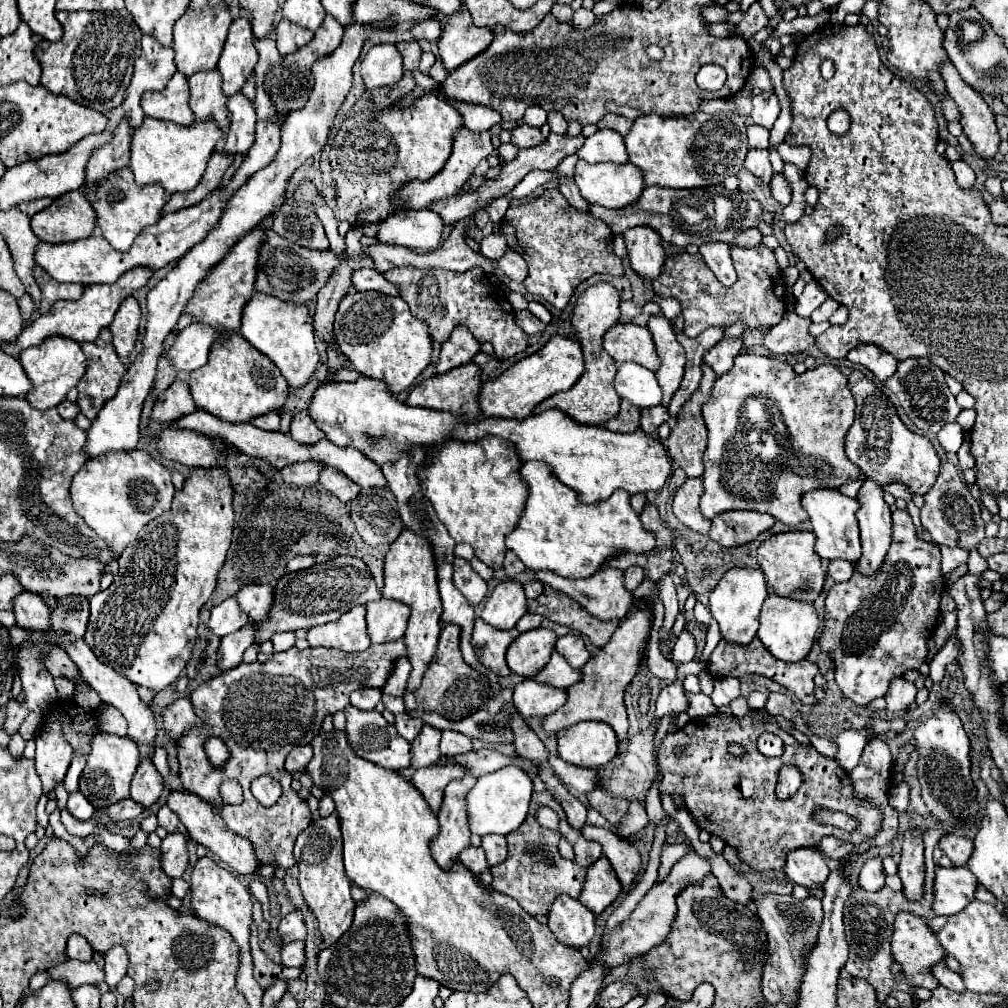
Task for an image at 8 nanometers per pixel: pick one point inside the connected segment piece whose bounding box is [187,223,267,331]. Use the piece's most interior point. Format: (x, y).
(219, 299)

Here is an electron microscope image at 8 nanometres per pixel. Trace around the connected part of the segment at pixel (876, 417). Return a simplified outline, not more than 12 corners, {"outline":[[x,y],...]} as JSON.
{"outline":[[849,375],[847,457],[879,485],[925,495],[941,463],[889,397]]}

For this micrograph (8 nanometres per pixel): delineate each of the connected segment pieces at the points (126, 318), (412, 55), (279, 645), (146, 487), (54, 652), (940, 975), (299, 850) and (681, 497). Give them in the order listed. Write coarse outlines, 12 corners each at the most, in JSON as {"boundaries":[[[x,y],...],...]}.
{"boundaries":[[[127,297],[113,323],[113,345],[121,359],[135,351],[141,309]],[[415,39],[395,45],[407,71],[419,67],[421,47]],[[275,633],[271,637],[277,651],[295,645],[295,633]],[[143,449],[89,459],[75,511],[115,557],[171,509],[171,471]],[[51,647],[45,659],[53,677],[85,683],[63,649]],[[945,963],[933,967],[933,975],[947,989],[965,991],[965,983]],[[337,813],[295,843],[303,897],[325,947],[355,903],[343,869]],[[687,479],[675,493],[673,513],[695,533],[709,533],[699,511],[701,479]]]}

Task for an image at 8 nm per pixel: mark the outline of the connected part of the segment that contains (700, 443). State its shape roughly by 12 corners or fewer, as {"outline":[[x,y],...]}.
{"outline":[[703,365],[701,385],[683,405],[667,439],[669,457],[703,475],[707,429],[701,405],[717,375]]}

